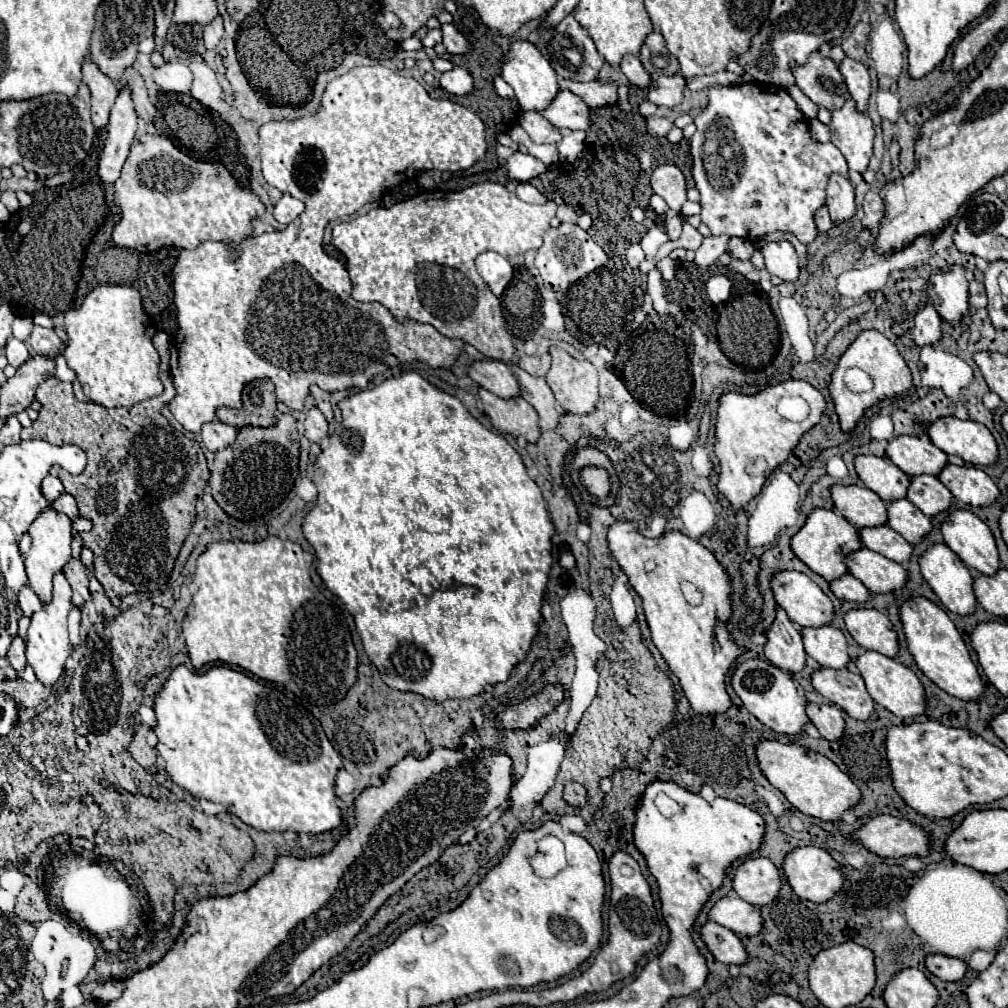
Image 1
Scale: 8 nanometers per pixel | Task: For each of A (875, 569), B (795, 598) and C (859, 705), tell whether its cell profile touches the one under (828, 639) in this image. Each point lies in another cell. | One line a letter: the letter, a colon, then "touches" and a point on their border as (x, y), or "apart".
A: apart
B: touches (816, 626)
C: touches (833, 669)

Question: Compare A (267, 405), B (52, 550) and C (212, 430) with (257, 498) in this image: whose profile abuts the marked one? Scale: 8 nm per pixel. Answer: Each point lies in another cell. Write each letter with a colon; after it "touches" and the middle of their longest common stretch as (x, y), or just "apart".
A: touches (260, 426)
B: apart
C: touches (229, 445)

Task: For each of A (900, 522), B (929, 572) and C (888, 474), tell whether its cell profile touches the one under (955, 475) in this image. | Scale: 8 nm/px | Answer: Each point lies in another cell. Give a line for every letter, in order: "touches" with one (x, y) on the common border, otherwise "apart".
A: apart
B: apart
C: apart

